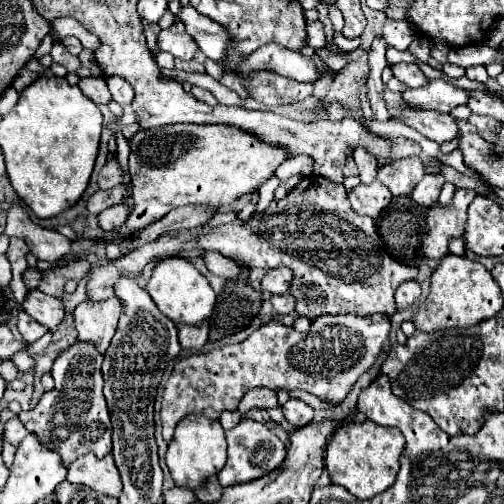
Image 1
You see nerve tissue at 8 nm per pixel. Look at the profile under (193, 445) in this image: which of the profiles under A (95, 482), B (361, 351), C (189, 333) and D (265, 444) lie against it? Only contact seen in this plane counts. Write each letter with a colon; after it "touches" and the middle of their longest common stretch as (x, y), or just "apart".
A: apart
B: touches (190, 414)
C: apart
D: touches (227, 452)

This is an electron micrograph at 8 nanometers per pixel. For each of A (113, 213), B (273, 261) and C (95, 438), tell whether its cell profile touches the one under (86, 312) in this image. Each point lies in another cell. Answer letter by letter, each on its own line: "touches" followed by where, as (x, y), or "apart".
A: apart
B: touches (99, 300)
C: touches (93, 344)

